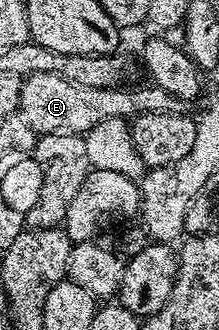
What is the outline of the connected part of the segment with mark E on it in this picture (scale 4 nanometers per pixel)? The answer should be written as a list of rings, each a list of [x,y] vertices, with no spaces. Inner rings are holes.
[[[32,73],[23,78],[20,86],[18,113],[37,135],[45,133],[86,135],[94,127],[98,127],[98,123],[102,123],[108,118],[132,119],[142,113],[187,114],[189,112],[190,102],[186,99],[174,99],[174,95],[170,95],[170,91],[162,91],[162,87],[151,83],[144,84],[132,88],[99,89],[98,87],[82,87],[78,83],[62,79],[58,75]]]

